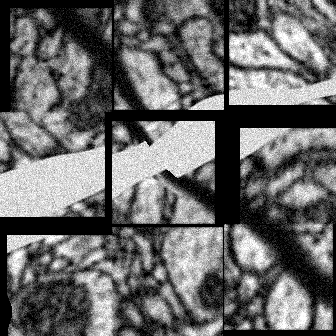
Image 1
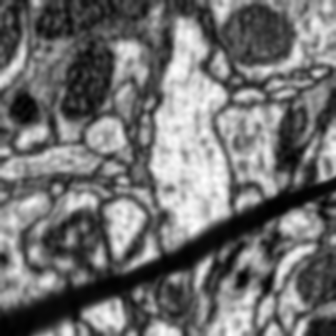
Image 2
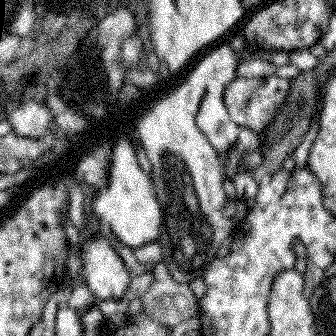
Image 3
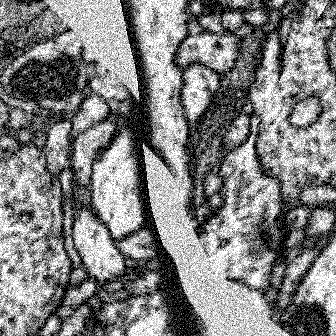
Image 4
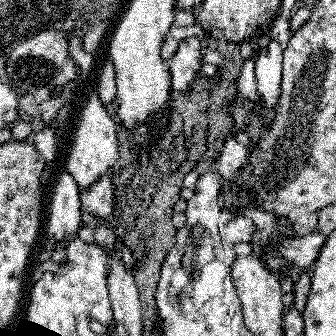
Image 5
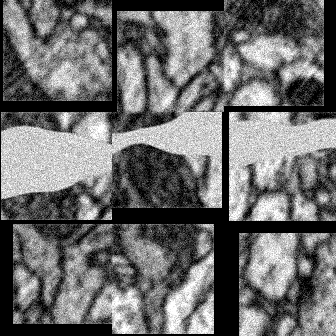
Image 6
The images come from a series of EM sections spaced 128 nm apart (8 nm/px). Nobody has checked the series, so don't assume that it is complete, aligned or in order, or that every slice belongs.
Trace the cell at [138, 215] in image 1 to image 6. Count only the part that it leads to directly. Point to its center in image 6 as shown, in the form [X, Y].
[130, 75]

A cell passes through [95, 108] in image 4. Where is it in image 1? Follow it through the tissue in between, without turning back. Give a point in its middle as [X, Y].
[298, 222]

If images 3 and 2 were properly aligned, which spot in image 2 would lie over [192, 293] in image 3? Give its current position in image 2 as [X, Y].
[174, 325]

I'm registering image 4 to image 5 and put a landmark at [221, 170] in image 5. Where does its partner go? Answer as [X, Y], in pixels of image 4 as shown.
[224, 139]

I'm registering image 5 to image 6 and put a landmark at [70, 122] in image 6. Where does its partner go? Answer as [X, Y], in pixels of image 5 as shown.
[238, 142]

